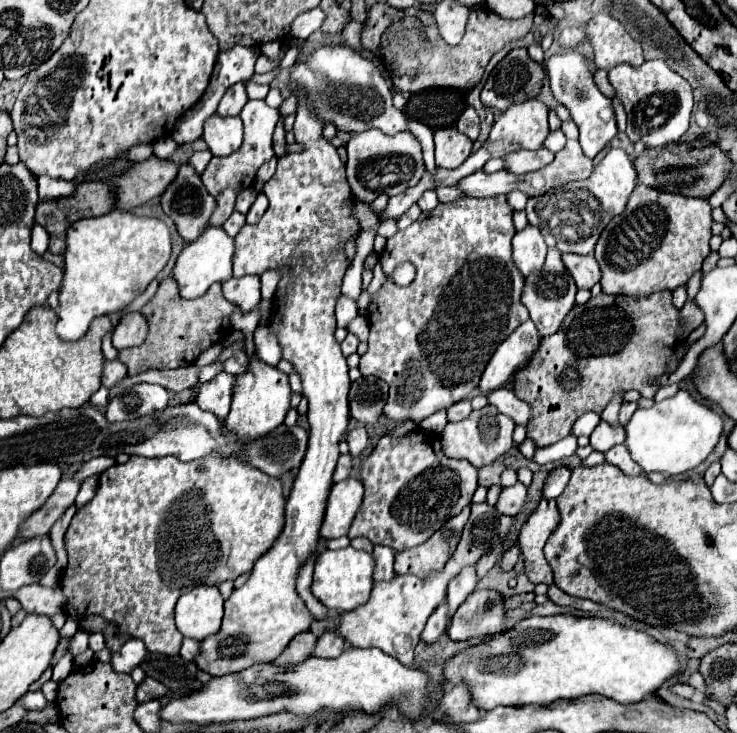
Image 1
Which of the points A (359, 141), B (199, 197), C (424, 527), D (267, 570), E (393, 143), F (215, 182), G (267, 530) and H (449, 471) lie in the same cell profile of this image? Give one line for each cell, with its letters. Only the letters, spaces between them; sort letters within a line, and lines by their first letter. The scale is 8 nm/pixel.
A E
B
C H
D
F
G

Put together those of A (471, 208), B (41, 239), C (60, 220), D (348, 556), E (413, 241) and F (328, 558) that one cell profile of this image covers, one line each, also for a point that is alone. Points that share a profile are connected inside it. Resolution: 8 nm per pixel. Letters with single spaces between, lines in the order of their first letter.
A E
B
C
D F

